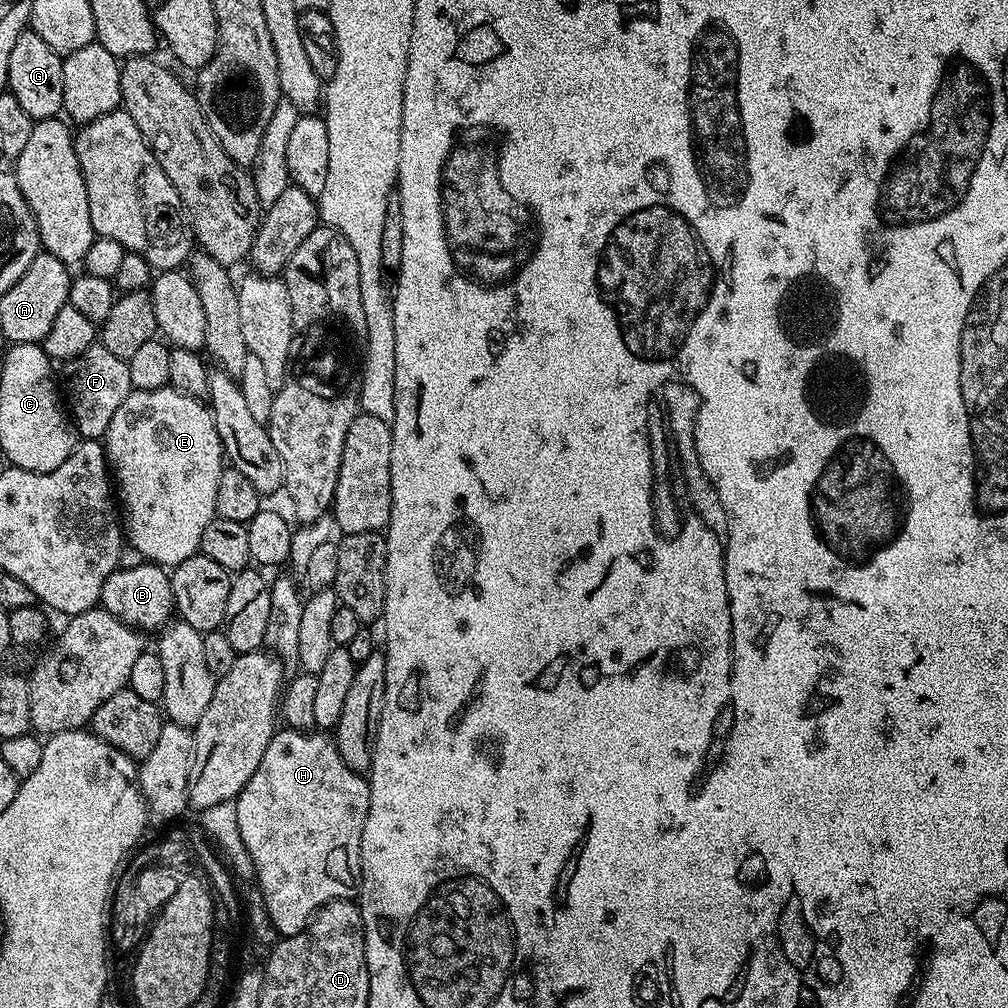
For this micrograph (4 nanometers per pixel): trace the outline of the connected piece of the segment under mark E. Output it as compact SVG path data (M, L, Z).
M165 386L158 390L144 390L139 394L133 394L126 398L118 410L114 410L114 418L110 418L110 426L106 430L104 439L104 454L108 458L108 467L114 477L114 488L118 493L118 508L122 513L122 532L131 547L142 550L145 561L161 566L175 566L186 562L188 556L197 555L198 541L202 538L202 530L205 524L214 519L214 502L218 498L218 478L226 467L224 447L218 438L218 430L212 427L212 413L206 410L203 403L198 402L197 397L187 396L171 386Z

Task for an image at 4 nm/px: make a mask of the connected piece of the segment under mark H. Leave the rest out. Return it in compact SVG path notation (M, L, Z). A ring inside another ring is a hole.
M281 727L272 733L270 746L254 770L254 778L246 782L235 802L238 831L253 860L254 884L264 900L266 914L281 937L301 932L316 911L335 900L351 900L360 887L360 855L362 830L370 810L370 783L361 773L350 770L338 754L331 735L320 730L299 732Z

